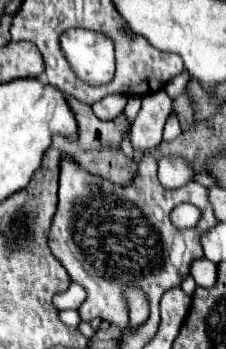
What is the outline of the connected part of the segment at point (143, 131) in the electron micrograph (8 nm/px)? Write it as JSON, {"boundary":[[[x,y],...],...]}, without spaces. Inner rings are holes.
{"boundary":[[[165,90],[143,96],[143,106],[131,126],[131,142],[135,150],[157,148],[163,140],[163,126],[173,110],[173,100]]]}

